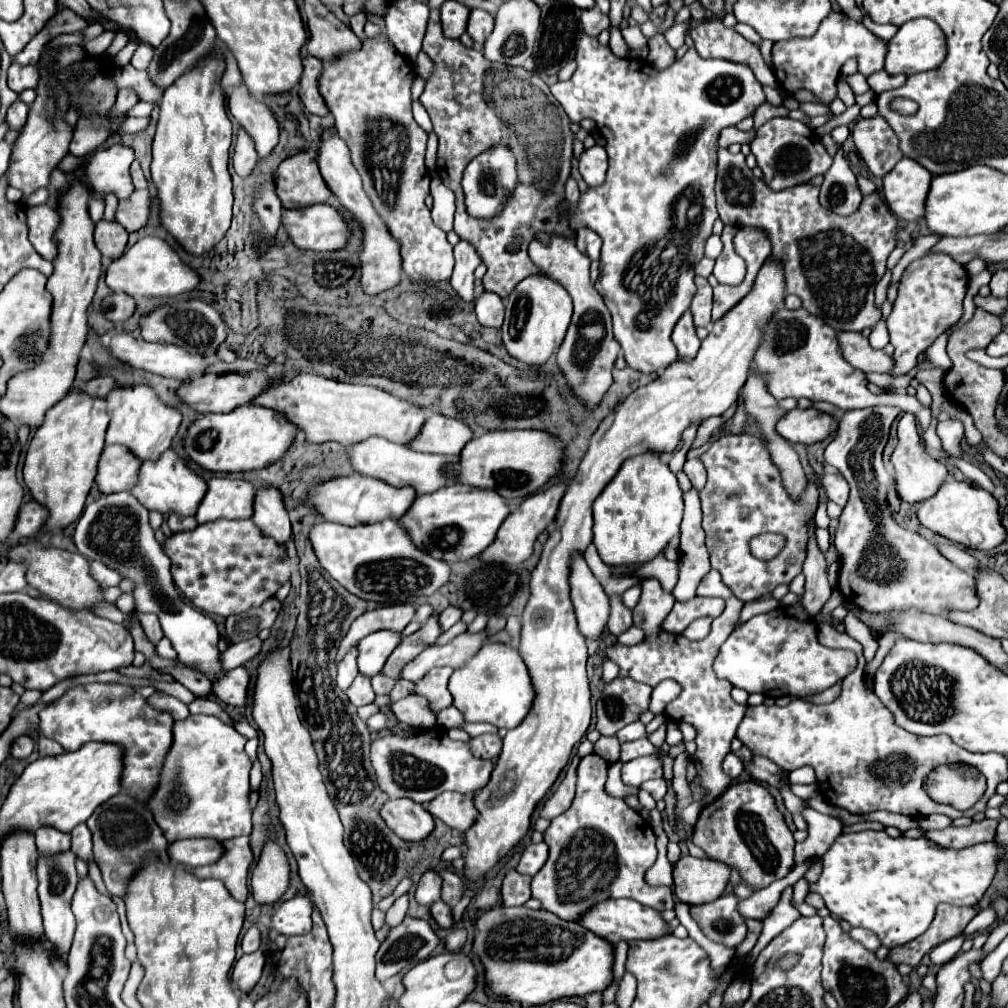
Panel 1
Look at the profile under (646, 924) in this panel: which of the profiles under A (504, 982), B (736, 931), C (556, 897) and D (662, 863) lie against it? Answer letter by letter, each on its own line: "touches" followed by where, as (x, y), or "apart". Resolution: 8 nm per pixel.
A: touches (594, 933)
B: apart
C: touches (618, 898)
D: apart

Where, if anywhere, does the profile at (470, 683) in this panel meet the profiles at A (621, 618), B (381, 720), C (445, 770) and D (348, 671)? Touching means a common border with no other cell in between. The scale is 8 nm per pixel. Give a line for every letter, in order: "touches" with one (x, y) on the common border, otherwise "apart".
A: apart
B: apart
C: apart
D: apart

